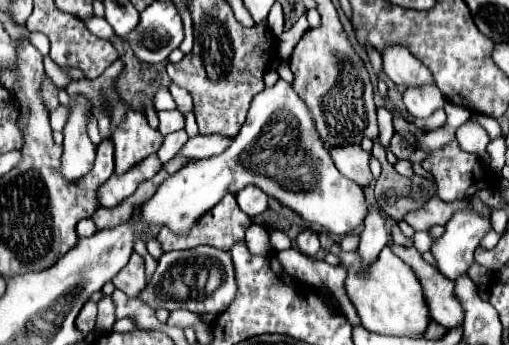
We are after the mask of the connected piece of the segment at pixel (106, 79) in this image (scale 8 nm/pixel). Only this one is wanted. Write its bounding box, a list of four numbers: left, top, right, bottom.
[67,61,123,109]

